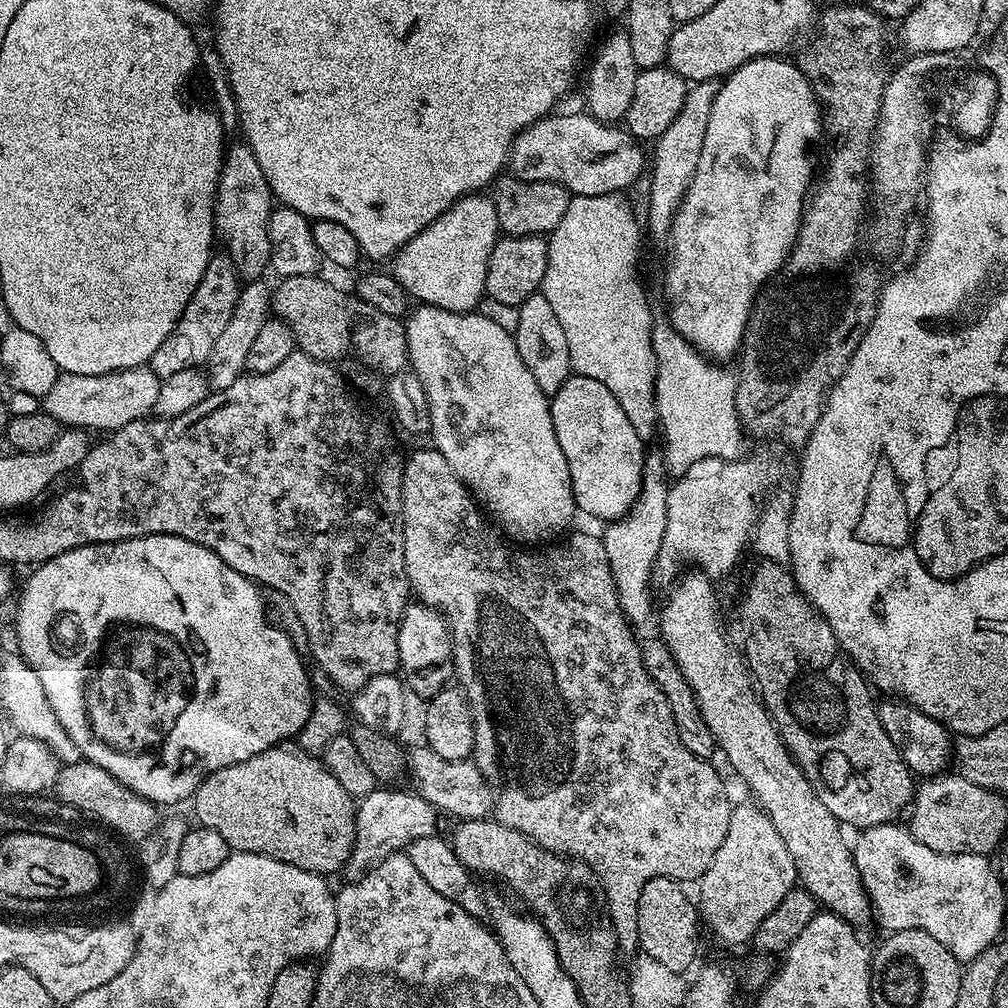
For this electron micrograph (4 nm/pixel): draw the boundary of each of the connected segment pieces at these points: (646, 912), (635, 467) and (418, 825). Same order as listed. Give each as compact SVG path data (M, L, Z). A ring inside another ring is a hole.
M668 876L650 879L639 896L639 947L670 970L685 973L696 958L700 914L695 903L684 892L679 881Z
M569 375L550 403L554 430L570 466L579 511L589 512L603 522L622 519L635 506L643 486L646 444L640 439L640 432L634 430L618 398L594 378Z
M380 786L359 801L356 809L356 837L346 865L347 879L357 880L387 856L397 855L418 838L437 835L438 809L415 791L391 792L391 787Z

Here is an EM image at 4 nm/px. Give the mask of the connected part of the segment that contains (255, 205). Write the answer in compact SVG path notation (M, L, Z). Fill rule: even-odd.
M239 142L227 149L224 167L220 170L220 187L216 189L216 232L228 243L227 255L245 279L259 279L267 271L272 257L270 244L270 218L274 197L254 158L254 150L246 142Z

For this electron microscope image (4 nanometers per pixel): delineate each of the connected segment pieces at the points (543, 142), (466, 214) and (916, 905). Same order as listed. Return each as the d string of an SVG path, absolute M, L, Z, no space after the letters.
M583 111L572 112L569 116L550 114L536 124L532 124L517 136L512 143L510 172L517 180L533 180L534 182L554 182L562 186L573 197L601 196L602 194L623 193L644 172L644 152L635 136L627 130L621 130L611 123L596 119Z
M473 194L471 196L463 196L462 199L456 200L448 207L441 216L438 217L430 226L426 226L426 230L422 230L410 242L406 242L404 247L399 252L395 253L394 259L391 261L392 268L390 267L391 275L396 277L396 280L409 292L413 301L420 304L429 304L435 308L442 310L450 310L451 312L474 312L481 306L480 299L485 299L487 289L487 274L488 267L490 266L490 258L497 240L501 239L502 233L500 230L500 222L498 220L498 210L496 209L495 199L484 197L484 194Z
M896 822L863 829L857 836L860 837L854 840L852 860L858 866L858 874L864 883L868 900L872 903L875 919L880 919L885 933L920 929L946 946L956 960L964 964L980 956L999 939L1006 914L1005 885L999 873L993 867L990 868L987 857L974 855L973 852L954 855L934 851L923 846L922 842L913 838L907 827Z

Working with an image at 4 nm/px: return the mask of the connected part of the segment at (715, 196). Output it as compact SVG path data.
M773 54L770 56L757 56L755 60L747 60L747 62L744 63L741 68L736 69L736 71L733 72L731 76L727 77L727 79L723 81L724 86L722 84L717 89L716 98L713 101L713 108L709 116L709 125L706 126L705 141L702 142L701 157L698 160L698 164L700 168L702 168L702 171L696 171L696 173L694 174L692 184L689 186L688 189L685 190L684 197L681 198L681 204L678 206L676 214L672 219L672 229L670 233L670 243L672 242L672 257L670 257L668 260L668 277L666 277L664 280L664 292L668 296L672 296L670 300L670 306L677 320L675 331L679 333L679 335L683 336L689 344L691 344L693 347L696 347L697 351L704 353L705 356L711 358L713 361L716 362L728 362L724 360L730 359L732 355L734 355L733 357L735 357L737 353L741 351L742 345L745 343L746 340L748 322L749 320L751 320L752 313L754 311L754 305L752 305L752 303L755 302L756 295L758 295L760 292L760 287L762 287L763 284L766 283L772 275L773 279L773 277L775 277L777 273L779 273L781 269L783 269L784 263L788 260L788 255L792 252L792 248L796 245L796 239L800 237L800 225L804 222L804 215L806 213L806 201L809 199L810 196L810 190L808 192L808 187L810 187L812 184L812 152L810 149L808 149L808 147L810 147L811 144L814 143L815 140L818 139L820 136L820 122L822 126L822 105L817 99L815 92L812 91L812 81L809 80L808 77L801 74L800 69L796 67L795 63L793 63L791 59L780 59L784 58L781 58L779 55Z

